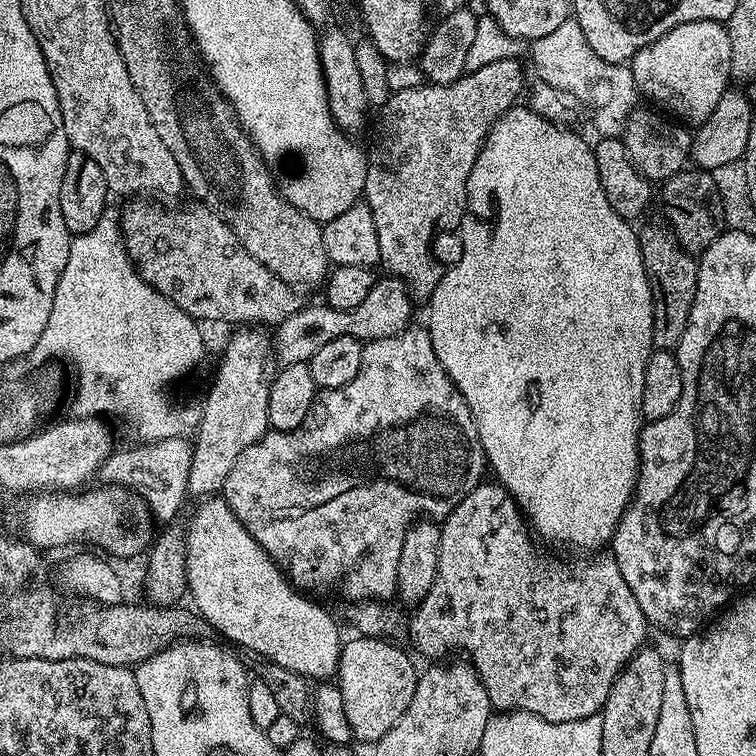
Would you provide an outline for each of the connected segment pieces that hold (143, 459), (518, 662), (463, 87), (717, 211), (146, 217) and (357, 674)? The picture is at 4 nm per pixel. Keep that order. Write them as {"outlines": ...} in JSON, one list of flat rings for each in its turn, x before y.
{"outlines":[[[187,439,153,440,140,442,137,448,117,447,100,467,98,476,105,485,123,486,133,490,146,491,146,503,155,519,172,520,180,512,188,496,188,479,190,478,190,458,192,446]],[[489,482,480,483,474,491,470,494,466,494,466,498,462,498,462,502,458,502,458,506,454,506,454,510,450,510,450,514,445,516,442,523,440,524,440,553,438,554,438,574,434,578,434,584,430,586,430,590,426,594,426,598,422,598,422,602,420,604,415,605,414,611,416,612,412,616,412,621,408,624,408,636,412,639,412,644,417,648,418,651,421,652,424,656,429,656,429,661,432,662,440,662,445,659,444,656,447,652,452,652,455,648,465,648,468,651,467,659,470,661,472,669,476,671,478,674,478,678,482,682,482,686,486,688,486,694,490,698,490,702,492,703,493,709,499,710,500,712,529,712,530,714,534,714,538,718,542,718,546,722,578,722,582,718,586,718,587,716,597,715,603,709,604,703,606,702,606,698,610,694,610,686,614,683,614,681,618,678,618,674,627,666,630,662,630,658,642,647,645,647,646,641,644,640,648,636,648,632,650,633,650,625,648,620,642,614,642,606,638,606,638,598,634,598,634,590,630,590,630,586,626,586,626,578,622,578,622,570,618,570,618,562,614,557,610,554,596,554,592,561,589,564,580,564,577,568,563,568,562,565,559,564,556,560,547,560,546,557,543,556,542,553,536,549,537,541,533,539,530,535,529,525,526,523,520,508,516,504,516,500,512,497,512,495,507,492,499,482,491,482,492,484,488,484]],[[516,58,496,61,473,72,465,71,449,84,423,82,410,89,398,89,378,109,380,125,376,128,372,149,369,147,366,152,368,165,362,200,372,211,383,271,405,284,413,301,427,301,444,277,445,265,436,261,432,243,436,240,436,232,455,233,459,229,464,210,468,207,470,170,474,170,480,148,492,123,519,101,516,99,520,91,525,91,520,62]],[[695,166,685,167,684,171,674,174,669,180,663,181,658,188,658,204,664,207,663,219,666,221,672,233,675,234,680,247,686,252,699,254,706,250,706,246,710,246,710,242,714,242,714,238,718,238,720,233,725,231,724,224,724,204,720,201,720,188,716,185,717,177,713,173,703,171]],[[132,198,127,201,124,213,119,213,120,232,124,236,124,245,128,257,136,272,158,294,165,296,178,310,197,322,217,320,220,324,232,326,275,326,286,322,290,314,302,307,302,300,295,287,278,278,258,258,254,258,238,242,234,230,216,212,203,206,184,208,181,212,163,212,161,205,144,198]],[[357,635,356,640,345,639,343,641,334,683,340,688,342,702,346,706,346,722,350,722,350,730,357,741,368,740,375,742,402,718,406,706,410,706,410,698,414,698,414,686,418,675,418,668,412,665,412,660,400,648,388,644,387,639,374,636]]]}

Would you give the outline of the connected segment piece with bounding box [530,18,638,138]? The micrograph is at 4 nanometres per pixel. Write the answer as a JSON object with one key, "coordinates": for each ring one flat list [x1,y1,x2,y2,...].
{"coordinates":[[572,18,565,22,561,31,546,34,546,38,531,41,530,48,532,48,532,64,536,67,537,73,535,75,538,79,548,83,549,86,558,91,571,94,580,104,581,102,584,103,592,111,592,124,601,132,599,134,601,137,616,138,623,133,624,123,627,122,628,116,638,104,634,74,627,63,612,64,609,60,603,60,586,42,582,30]]}

